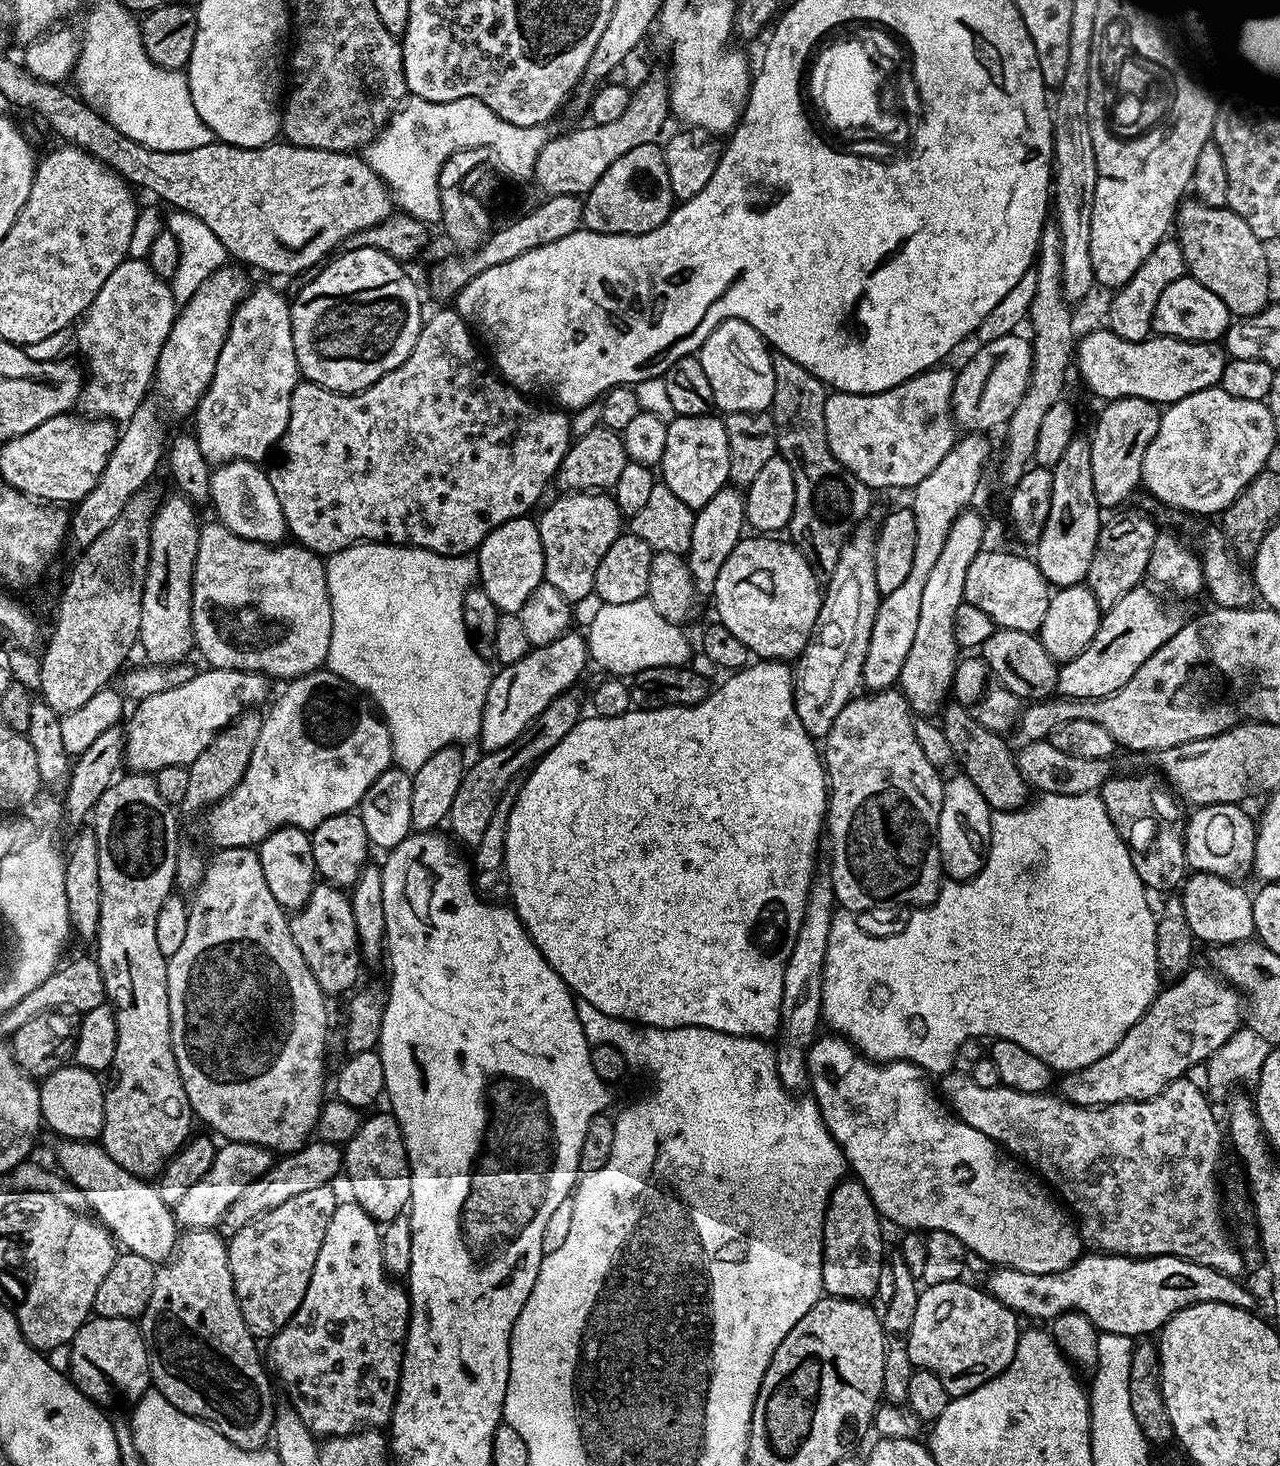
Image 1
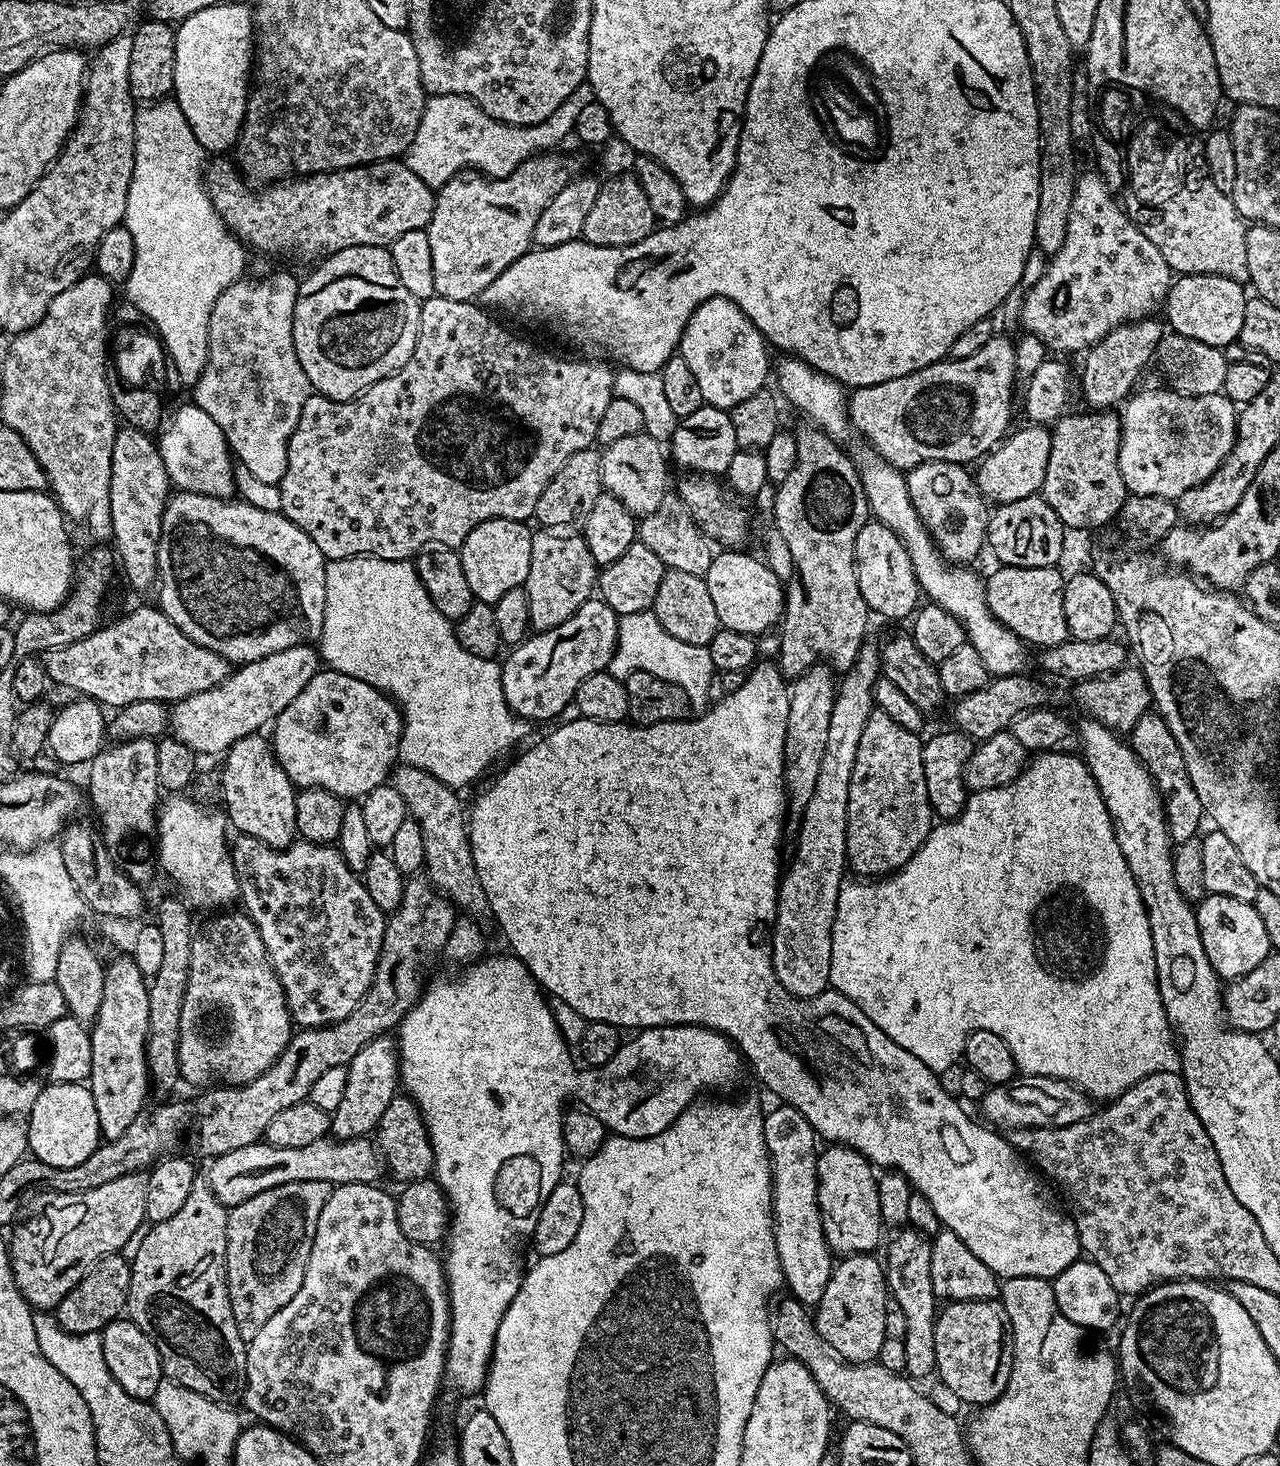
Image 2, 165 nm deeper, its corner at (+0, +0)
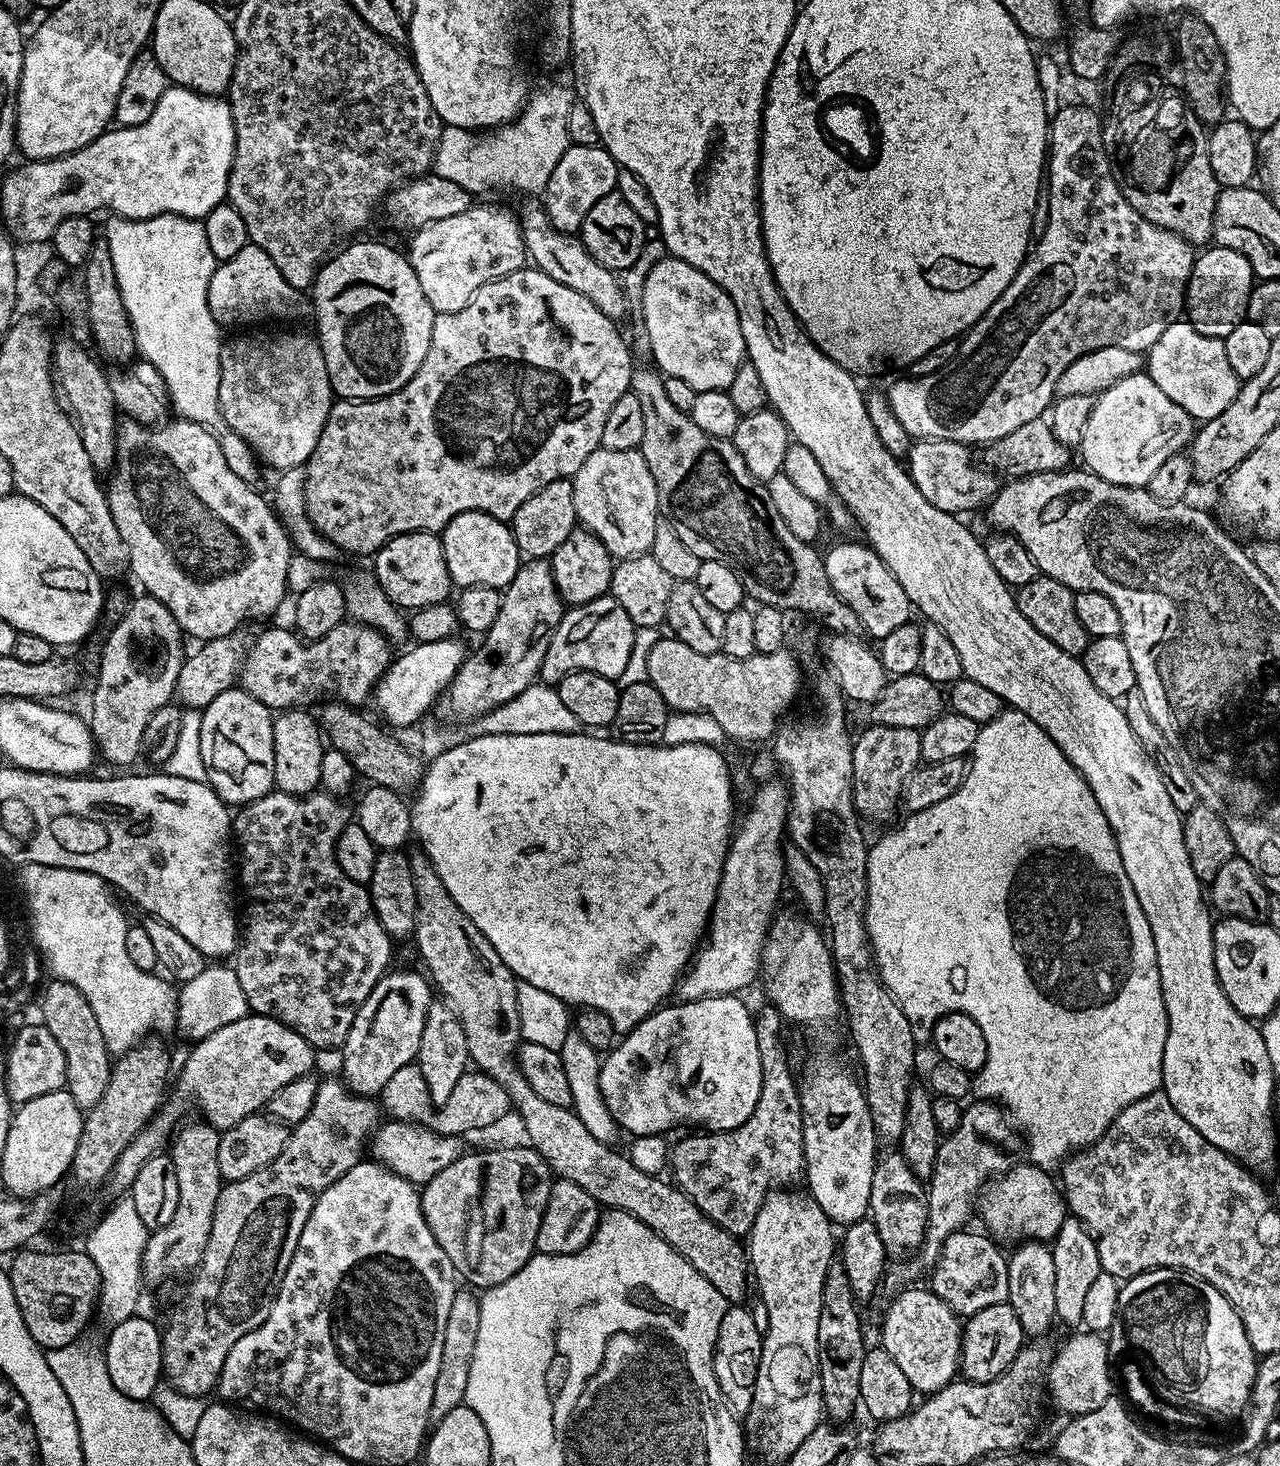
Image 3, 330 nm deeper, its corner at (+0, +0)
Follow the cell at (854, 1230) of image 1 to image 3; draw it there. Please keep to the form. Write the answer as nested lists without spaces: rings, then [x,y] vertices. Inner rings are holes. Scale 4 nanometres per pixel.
[[[781,911],[779,915],[772,921],[772,926],[768,930],[768,941],[764,943],[764,952],[760,955],[760,967],[762,969],[762,984],[764,980],[764,992],[767,999],[775,1006],[781,1016],[789,1025],[797,1024],[807,1032],[812,1039],[812,1053],[808,1056],[808,1061],[804,1064],[804,1080],[799,1081],[798,1087],[800,1090],[800,1109],[802,1110],[802,1138],[804,1139],[804,1171],[803,1175],[808,1176],[808,1188],[812,1200],[818,1202],[818,1206],[822,1206],[822,1210],[827,1214],[829,1220],[836,1226],[847,1226],[865,1219],[868,1216],[868,1203],[870,1202],[870,1182],[874,1178],[874,1170],[876,1169],[876,1161],[878,1159],[878,1151],[876,1152],[876,1144],[878,1145],[878,1137],[874,1130],[874,1122],[872,1115],[868,1109],[868,1100],[864,1096],[864,1090],[859,1079],[852,1077],[852,1072],[848,1069],[846,1061],[840,1057],[840,1052],[836,1049],[836,1043],[840,1040],[840,1034],[836,1030],[836,1019],[841,1019],[842,1005],[840,1003],[840,985],[836,983],[836,967],[832,965],[832,949],[829,941],[826,939],[825,933],[820,932],[812,924],[807,924],[804,920],[799,920],[796,916],[791,916],[790,913]]]

